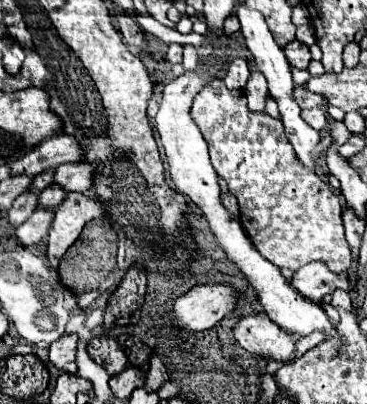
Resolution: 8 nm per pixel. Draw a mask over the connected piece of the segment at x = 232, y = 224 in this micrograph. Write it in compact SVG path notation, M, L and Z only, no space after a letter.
M210 63L206 65L206 69L202 69L198 65L196 71L186 71L182 77L176 77L172 83L168 83L164 87L160 111L158 111L158 133L160 133L160 141L164 145L164 153L166 153L166 159L168 159L168 165L170 165L172 181L178 187L180 193L188 195L202 209L202 213L208 219L208 225L214 233L216 243L226 253L226 257L246 275L246 279L252 285L252 289L256 291L256 297L258 297L260 305L264 307L266 315L276 325L280 325L284 331L288 331L292 335L304 337L304 335L310 335L312 331L320 329L330 339L330 337L336 335L336 327L328 319L324 309L318 303L310 303L310 299L302 299L302 295L298 295L298 291L294 291L294 287L288 285L288 281L280 273L280 267L276 267L274 263L270 263L268 259L264 259L258 253L258 249L254 247L254 243L250 241L250 237L246 235L242 225L232 219L232 215L226 211L226 207L220 201L218 175L216 175L216 171L210 163L208 145L206 145L200 129L196 127L196 123L190 117L192 99L198 95L198 91L206 83L210 83L218 75L218 71L220 69L216 65L212 67Z

